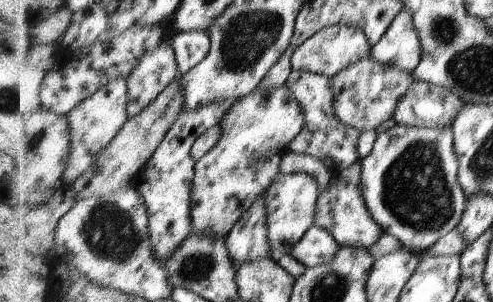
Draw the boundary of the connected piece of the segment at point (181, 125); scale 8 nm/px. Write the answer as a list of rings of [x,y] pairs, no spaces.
[[[230,100],[191,112],[185,110],[163,141],[162,147],[159,147],[158,154],[151,159],[135,181],[137,189],[146,197],[152,241],[163,265],[195,231],[192,219],[192,198],[198,165],[192,155],[195,143],[209,129],[220,125],[237,102]]]

